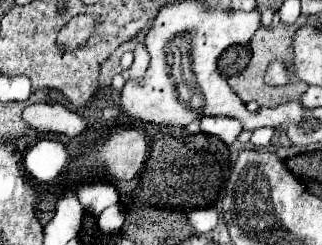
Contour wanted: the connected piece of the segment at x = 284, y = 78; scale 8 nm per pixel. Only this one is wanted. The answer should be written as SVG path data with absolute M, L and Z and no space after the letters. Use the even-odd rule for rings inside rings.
M275 60L271 68L267 68L265 78L267 78L267 84L287 84L291 80L287 74L287 68L279 60Z

